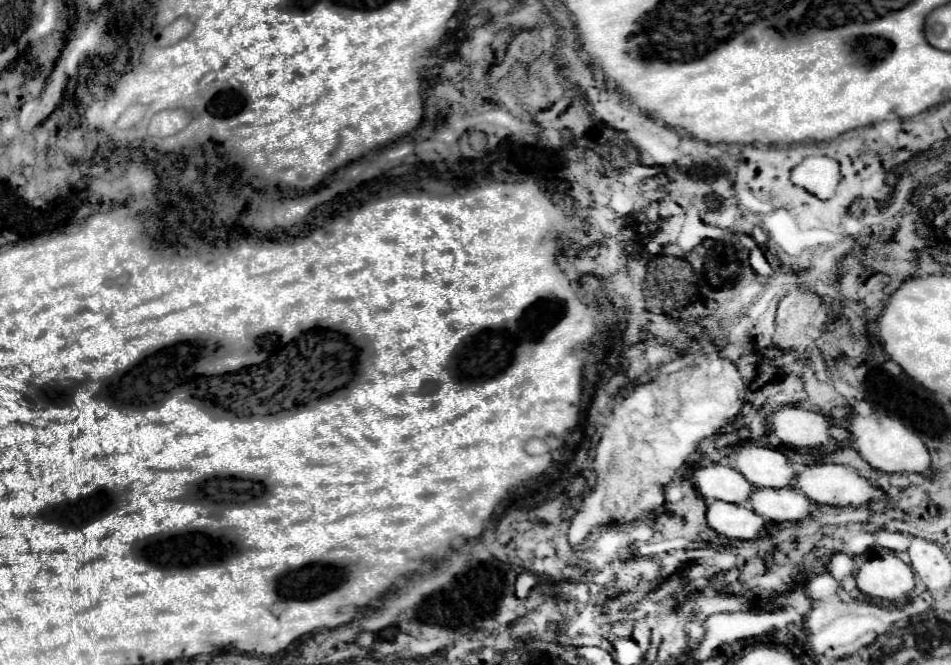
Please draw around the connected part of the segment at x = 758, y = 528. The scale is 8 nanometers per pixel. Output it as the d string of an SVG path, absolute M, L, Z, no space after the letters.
M725 501L709 503L707 523L711 529L731 539L757 539L769 527L769 523L749 507Z

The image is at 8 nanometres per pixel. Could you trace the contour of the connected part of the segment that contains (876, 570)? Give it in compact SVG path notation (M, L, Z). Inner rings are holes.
M889 551L869 559L857 571L857 587L869 597L901 603L913 591L915 575L905 561Z

